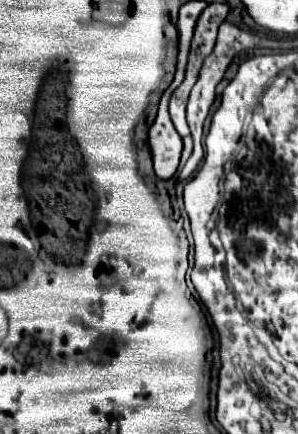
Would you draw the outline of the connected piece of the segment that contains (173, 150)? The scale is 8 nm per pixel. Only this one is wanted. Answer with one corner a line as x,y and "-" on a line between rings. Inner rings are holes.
160,101
158,115
148,131
148,145
154,159
154,171
160,179
170,179
180,163
182,137
174,131
168,115
168,101

